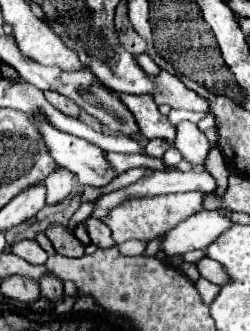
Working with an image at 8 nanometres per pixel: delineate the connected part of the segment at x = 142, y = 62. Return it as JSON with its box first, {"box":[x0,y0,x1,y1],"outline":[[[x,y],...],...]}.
{"box":[136,53,160,75],"outline":[[[146,53],[138,55],[136,57],[136,62],[147,74],[156,75],[160,71],[160,67],[157,66],[151,57]]]}

